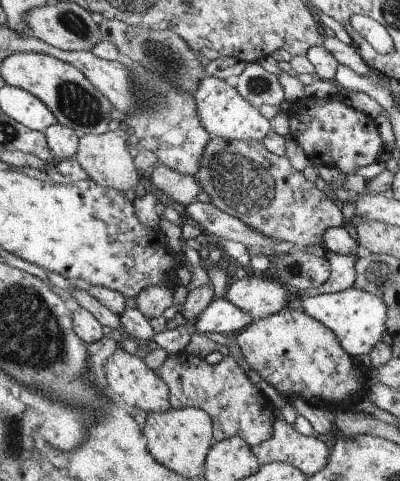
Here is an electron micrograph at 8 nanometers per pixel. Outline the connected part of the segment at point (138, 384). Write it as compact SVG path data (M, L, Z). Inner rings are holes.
M123 348L115 350L110 361L106 363L106 378L114 397L129 409L139 407L143 411L157 413L173 409L170 403L170 388L165 381L157 372L147 367L143 360L134 354L129 354Z

